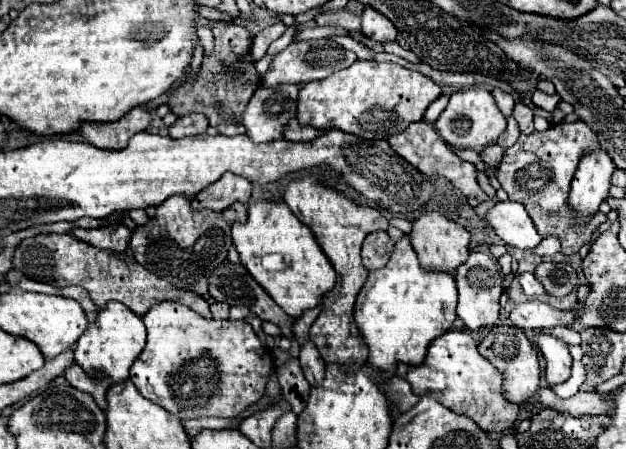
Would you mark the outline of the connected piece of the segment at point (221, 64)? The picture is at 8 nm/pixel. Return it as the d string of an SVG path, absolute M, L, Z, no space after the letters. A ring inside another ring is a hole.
M215 22L211 30L215 34L215 52L211 56L203 58L203 66L195 80L185 80L171 94L169 106L179 116L185 116L191 112L205 114L209 124L215 126L225 136L245 134L245 128L241 126L241 114L243 114L249 98L253 96L253 92L259 86L259 74L255 72L255 66L249 58L251 34L243 26L227 24L227 22ZM199 100L209 102L209 108L199 108Z

